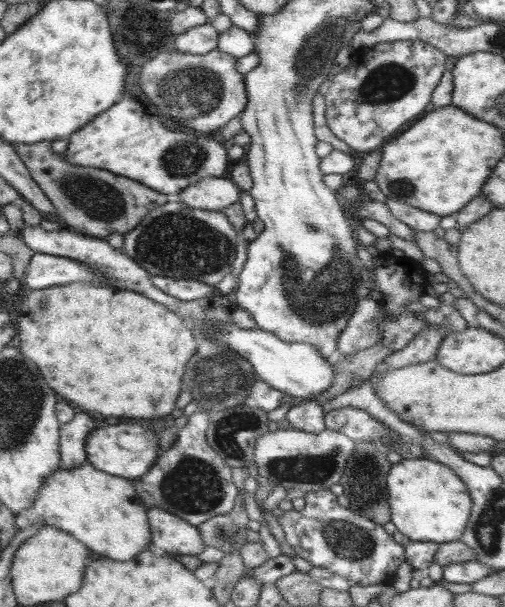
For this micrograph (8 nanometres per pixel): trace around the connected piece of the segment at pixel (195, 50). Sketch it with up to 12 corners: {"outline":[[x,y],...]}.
{"outline":[[210,22],[177,34],[174,49],[182,54],[208,54],[219,32]]}

